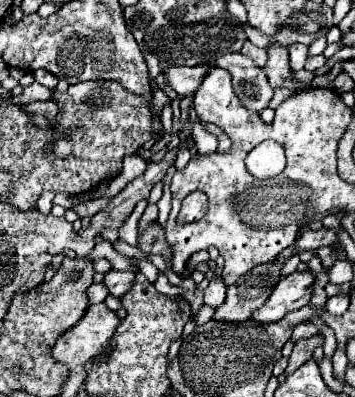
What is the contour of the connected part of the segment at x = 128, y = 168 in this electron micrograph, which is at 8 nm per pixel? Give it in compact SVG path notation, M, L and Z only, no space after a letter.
M137 154L126 156L123 159L122 164L123 167L121 174L111 182L105 195L97 198L101 198L103 196L112 198L116 196L130 181L142 175L148 165L146 160Z

